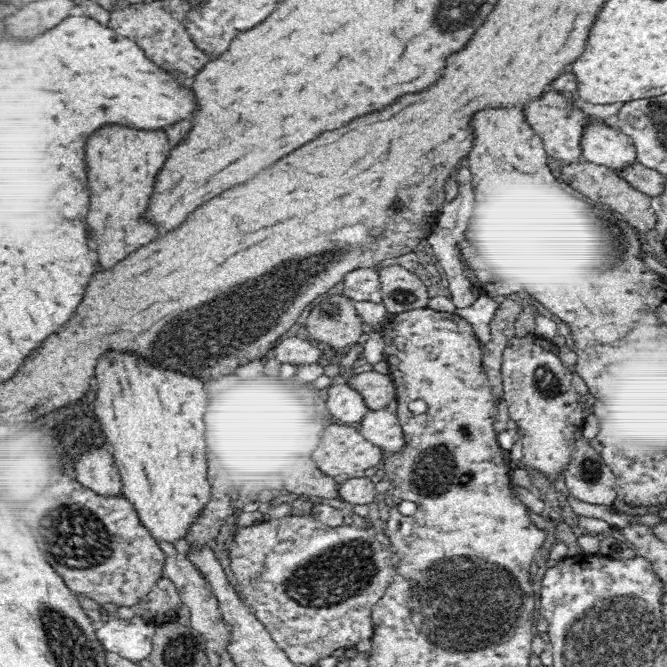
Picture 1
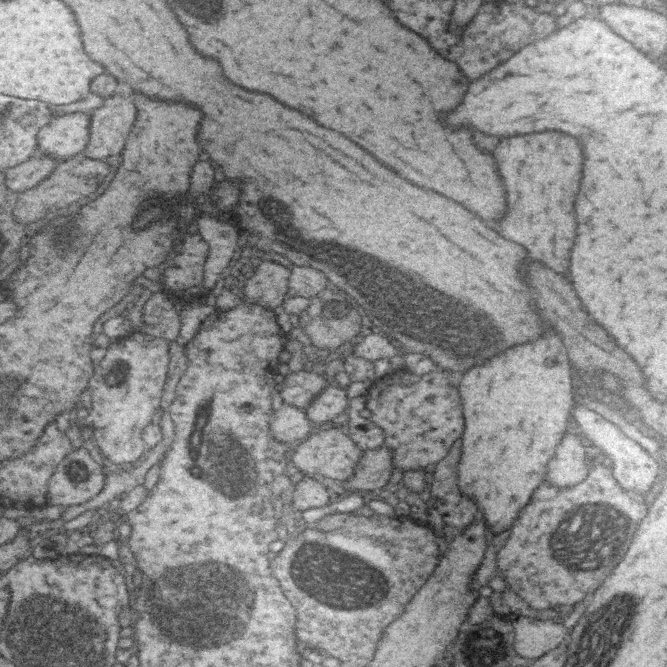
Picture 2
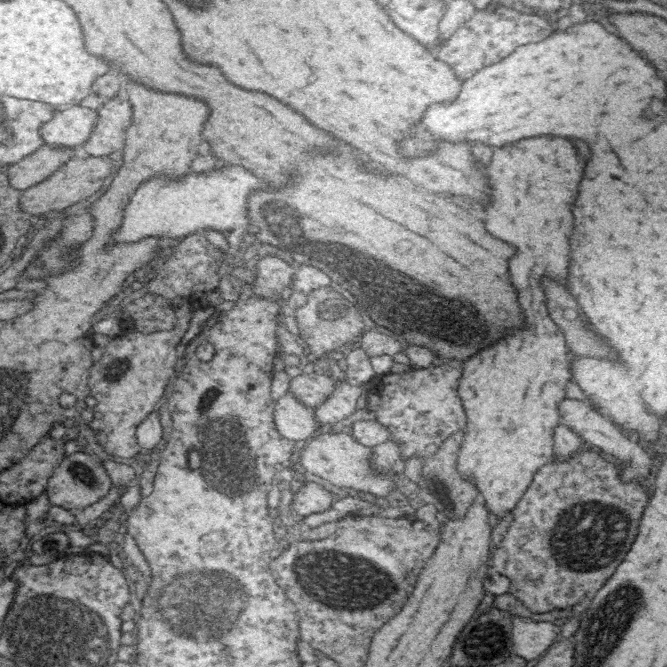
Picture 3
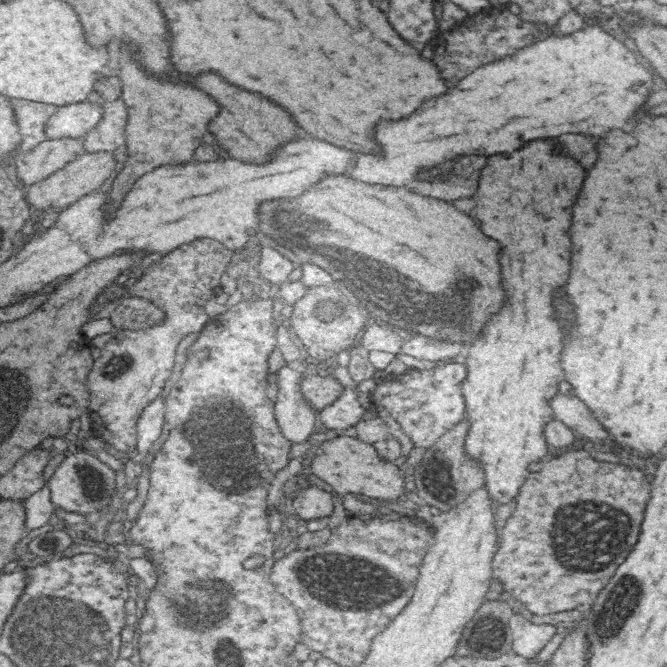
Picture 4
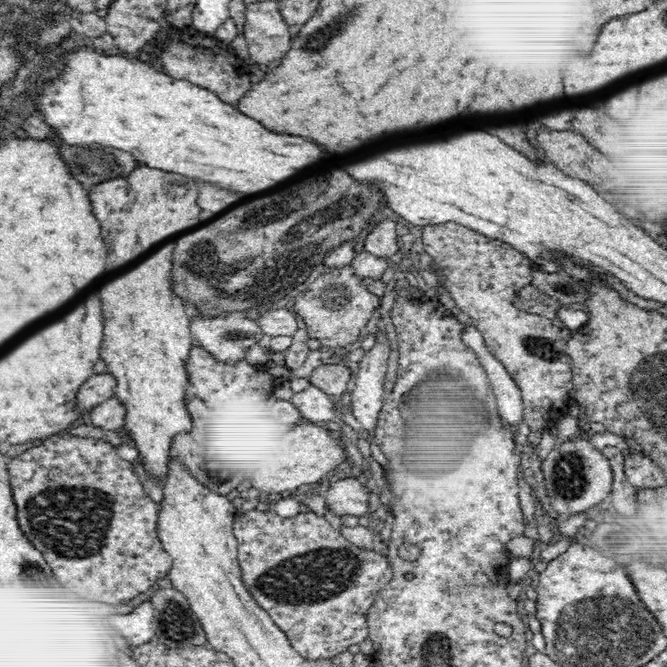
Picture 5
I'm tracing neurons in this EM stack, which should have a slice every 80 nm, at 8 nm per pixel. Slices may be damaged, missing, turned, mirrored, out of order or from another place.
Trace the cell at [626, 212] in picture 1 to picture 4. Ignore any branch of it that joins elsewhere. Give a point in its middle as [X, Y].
[87, 172]

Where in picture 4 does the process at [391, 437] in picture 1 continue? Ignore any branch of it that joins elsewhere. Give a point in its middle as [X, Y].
[296, 421]

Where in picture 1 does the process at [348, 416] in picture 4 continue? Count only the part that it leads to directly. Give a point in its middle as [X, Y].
[344, 404]

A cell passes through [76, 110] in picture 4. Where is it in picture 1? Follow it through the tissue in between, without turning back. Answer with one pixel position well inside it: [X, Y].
[601, 144]

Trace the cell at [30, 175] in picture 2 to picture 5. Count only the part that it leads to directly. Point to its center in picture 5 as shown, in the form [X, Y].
[608, 136]

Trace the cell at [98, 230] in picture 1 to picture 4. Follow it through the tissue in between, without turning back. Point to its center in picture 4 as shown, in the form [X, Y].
[523, 201]

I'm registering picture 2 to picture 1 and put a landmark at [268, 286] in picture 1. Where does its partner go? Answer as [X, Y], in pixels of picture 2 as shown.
[398, 286]

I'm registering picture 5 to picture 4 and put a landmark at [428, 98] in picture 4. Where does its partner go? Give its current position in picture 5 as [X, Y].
[246, 116]

